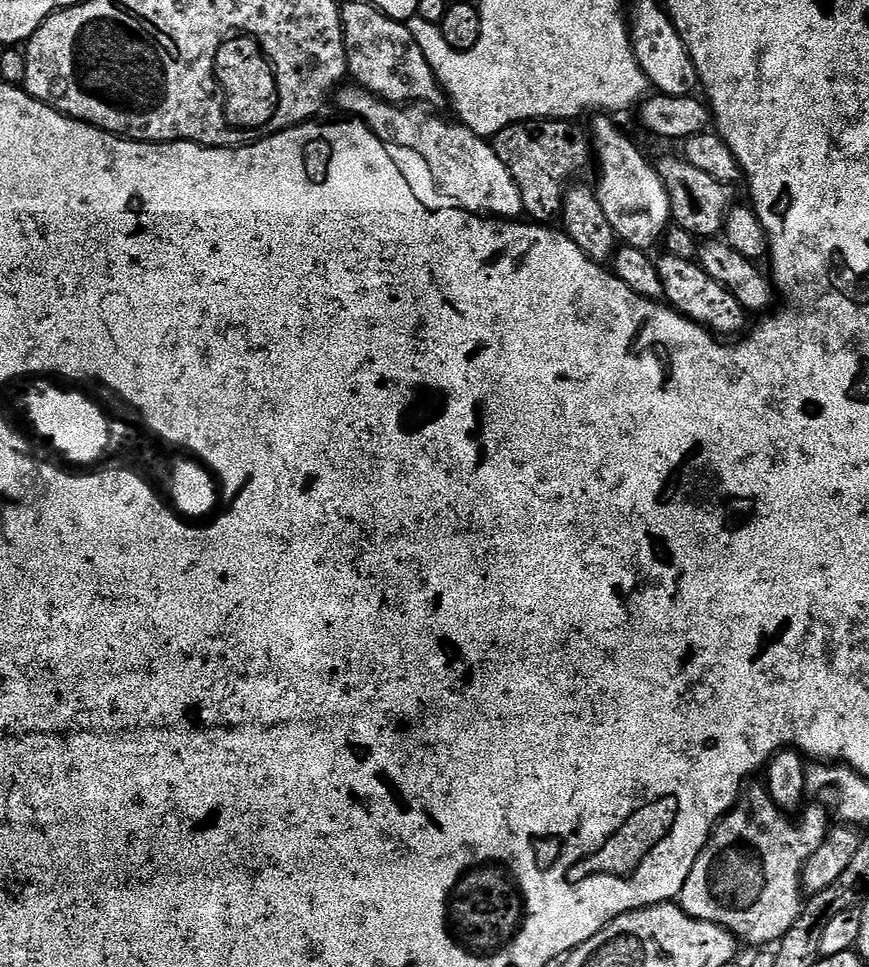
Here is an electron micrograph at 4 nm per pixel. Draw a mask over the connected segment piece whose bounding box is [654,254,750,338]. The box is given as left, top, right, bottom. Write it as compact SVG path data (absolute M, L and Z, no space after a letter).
M671 254L663 255L657 255L654 263L658 278L662 278L664 300L671 307L720 338L739 337L749 327L750 316L742 302L738 302L738 298L734 298L734 294L730 294L730 290L726 290L722 282L710 278L710 274L706 274L706 270L699 262Z

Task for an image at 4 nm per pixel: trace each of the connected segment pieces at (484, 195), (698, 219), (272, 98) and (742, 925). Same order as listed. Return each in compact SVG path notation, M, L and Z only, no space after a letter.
M344 86L335 93L334 101L344 112L349 112L349 117L355 118L359 123L366 125L374 134L393 141L398 146L406 146L414 150L425 160L426 166L430 168L430 174L434 174L434 182L442 194L457 203L465 212L483 214L488 218L517 219L524 212L521 194L518 191L517 183L510 176L509 170L503 165L498 154L492 149L491 143L485 137L474 134L465 124L451 122L447 124L440 116L431 116L429 109L424 106L401 106L399 104L388 104L380 100L373 92L367 92L359 86Z
M679 155L676 156L668 156L658 164L660 178L666 188L666 194L670 198L674 224L681 227L682 230L688 231L695 238L719 237L728 220L728 213L734 207L733 189L727 184L718 182L718 178L690 166L688 161Z
M234 34L220 47L216 55L216 83L224 98L224 119L229 129L247 134L251 128L271 125L280 105L276 89L276 69L253 36Z
M754 785L745 789L736 807L717 824L698 862L694 862L694 870L690 870L690 878L686 878L686 886L682 886L678 903L686 914L696 920L705 920L728 929L743 943L745 940L748 944L772 946L787 934L790 926L794 926L794 922L800 917L804 863L828 839L830 812L827 807L805 807L798 816L800 825L795 828L788 821L791 819L781 812L780 807L768 796L767 787Z

